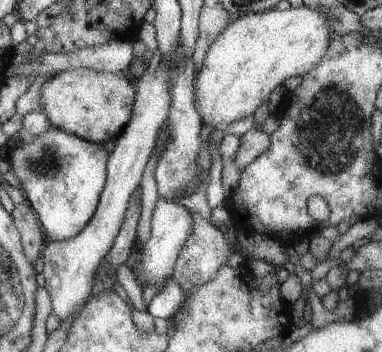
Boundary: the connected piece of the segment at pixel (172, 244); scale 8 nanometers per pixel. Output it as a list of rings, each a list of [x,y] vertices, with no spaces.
[[[158,199],[151,219],[152,237],[143,246],[139,246],[141,254],[139,253],[137,259],[140,260],[140,273],[137,275],[136,280],[141,288],[173,276],[175,260],[178,259],[179,252],[182,251],[185,241],[193,232],[193,221],[192,214],[179,202]]]

